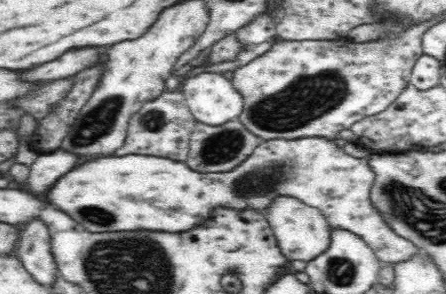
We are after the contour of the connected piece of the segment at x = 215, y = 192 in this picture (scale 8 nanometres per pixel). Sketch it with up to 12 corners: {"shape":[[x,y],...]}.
{"shape":[[325,136],[263,140],[226,172],[110,156],[47,200],[88,232],[188,232],[214,208],[318,209],[379,261],[420,249],[375,172]]}

